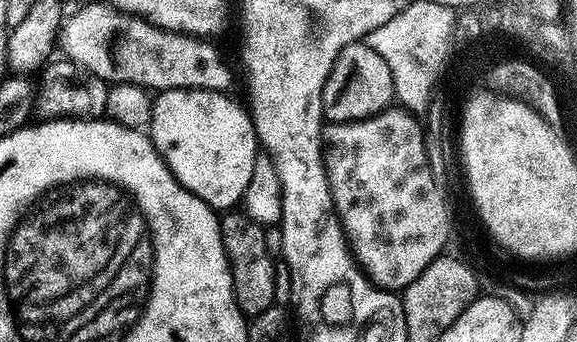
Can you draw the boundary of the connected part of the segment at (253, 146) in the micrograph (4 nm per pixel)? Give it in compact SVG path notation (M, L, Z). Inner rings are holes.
M206 89L160 90L152 98L151 123L147 130L149 140L167 163L174 179L215 211L229 211L242 204L259 152L257 132L248 108L231 98L229 93L216 93Z

